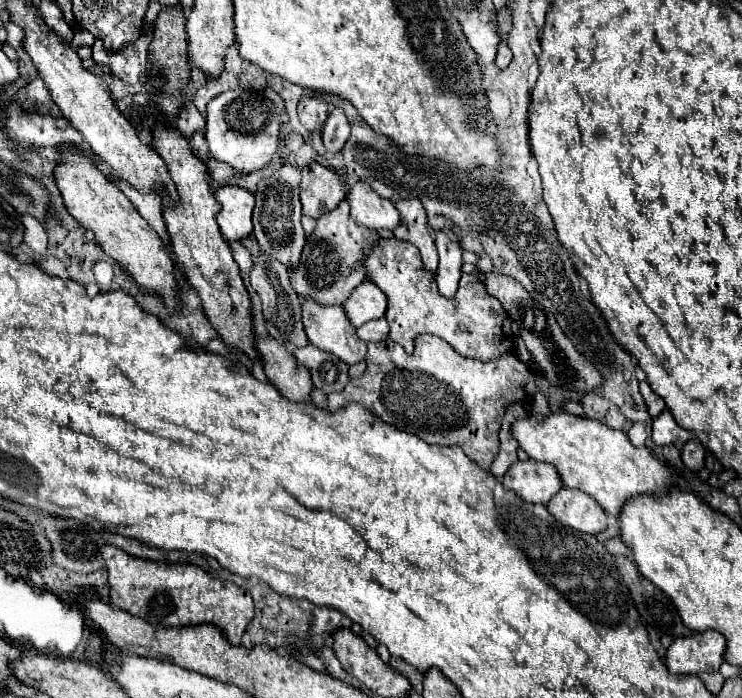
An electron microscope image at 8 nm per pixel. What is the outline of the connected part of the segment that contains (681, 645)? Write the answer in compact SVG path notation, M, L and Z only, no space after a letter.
M702 632L676 638L666 652L666 666L672 674L718 672L724 662L726 640L718 632Z

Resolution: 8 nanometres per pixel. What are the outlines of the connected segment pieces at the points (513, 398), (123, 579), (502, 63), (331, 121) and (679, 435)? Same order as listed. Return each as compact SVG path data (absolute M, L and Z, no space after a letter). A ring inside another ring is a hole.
M422 334L416 338L414 354L406 354L406 350L390 338L368 344L364 374L352 378L342 392L328 396L328 412L334 414L350 402L360 404L376 418L416 434L428 444L460 446L472 462L488 470L498 456L498 432L506 406L530 400L536 388L548 396L552 412L560 410L562 398L580 400L580 394L554 388L512 354L480 362L460 356L442 338ZM434 424L438 424L438 428L432 432L430 426Z
M102 546L102 556L106 560L106 570L108 574L108 584L110 584L110 602L128 614L140 616L150 624L160 624L160 626L192 626L192 624L216 624L222 628L226 638L232 644L240 644L248 624L254 618L254 600L252 594L246 588L240 588L229 581L222 581L212 578L208 572L204 572L200 566L194 564L160 564L160 562L150 562L144 558L134 558L132 554L126 554L124 550L116 546Z
M502 40L500 44L498 44L498 54L496 54L496 66L500 68L500 70L504 70L508 64L510 64L510 60L512 60L512 52L510 52L510 48L506 46L506 42Z
M336 106L330 114L328 114L328 120L324 122L322 126L322 140L324 140L324 146L332 152L338 152L342 150L342 146L346 144L350 136L350 122L344 114L344 110L340 106Z
M664 410L652 424L652 442L656 446L666 446L666 444L684 444L692 438L692 434L688 430L682 430L670 410Z

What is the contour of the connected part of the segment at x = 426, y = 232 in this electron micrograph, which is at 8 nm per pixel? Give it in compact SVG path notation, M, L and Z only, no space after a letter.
M406 198L398 200L394 206L402 218L400 224L394 228L394 236L400 240L412 242L420 250L426 270L436 272L438 252L436 252L436 244L434 244L434 238L426 220L426 210L422 203L418 198Z

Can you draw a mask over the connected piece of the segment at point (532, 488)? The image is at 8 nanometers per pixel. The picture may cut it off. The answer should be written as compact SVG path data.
M526 460L508 468L502 478L502 486L506 486L506 490L514 490L530 504L548 504L550 498L562 488L562 482L552 464Z

